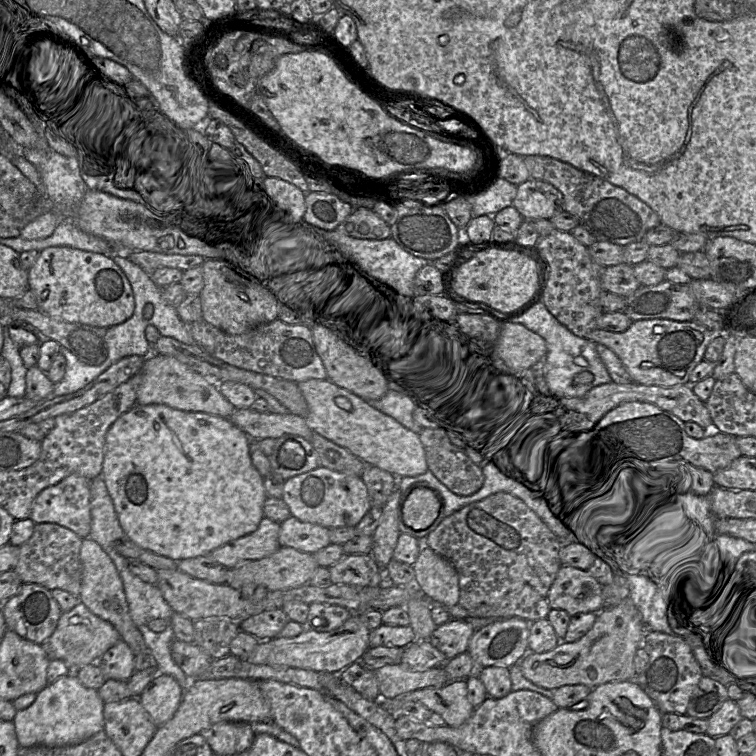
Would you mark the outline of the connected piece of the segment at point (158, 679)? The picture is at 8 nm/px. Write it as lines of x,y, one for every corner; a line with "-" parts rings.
159,674
145,687
138,699
158,727
173,717
183,695
184,690
175,678

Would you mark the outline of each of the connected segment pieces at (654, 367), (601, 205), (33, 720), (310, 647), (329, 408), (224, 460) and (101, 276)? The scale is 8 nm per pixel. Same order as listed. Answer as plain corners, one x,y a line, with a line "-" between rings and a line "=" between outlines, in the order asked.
648,319
634,321
621,333
594,329
585,339
614,352
624,365
632,383
673,387
688,383
691,371
703,360
706,348
715,334
694,321
=
524,156
530,178
547,182
563,195
562,210
578,219
596,242
610,242
622,247
643,240
648,230
661,224
659,216
647,204
621,187
569,163
548,156
=
74,673
56,679
37,693
35,701
17,711
13,719
18,744
63,747
80,744
104,731
104,701
98,691
83,686
=
354,612
340,627
331,631
320,632
305,628
296,637
276,637
260,641
246,661
339,674
344,668
359,660
367,650
369,633
370,630
361,621
359,613
=
310,378
297,384
308,406
304,419
313,432
344,447
364,463
377,466
396,477
417,476
428,471
419,435
396,419
328,378
=
135,404
122,414
109,428
105,440
105,453
101,476
113,501
125,536
139,547
153,553
181,560
209,555
214,549
255,531
264,517
263,505
267,498
263,476
253,465
250,457
251,439
228,418
205,412
183,411
164,404
=
66,246
45,248
28,270
28,289
35,295
39,311
67,323
109,328
134,313
131,285
111,255

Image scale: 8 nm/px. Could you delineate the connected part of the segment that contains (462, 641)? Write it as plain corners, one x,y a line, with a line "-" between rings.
450,618
435,628
429,641
448,659
452,659
467,651
474,632
475,629
468,621

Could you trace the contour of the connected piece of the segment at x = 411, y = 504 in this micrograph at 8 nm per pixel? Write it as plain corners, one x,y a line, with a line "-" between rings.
419,482
403,502
403,520
414,530
430,527
440,514
442,500
440,493

